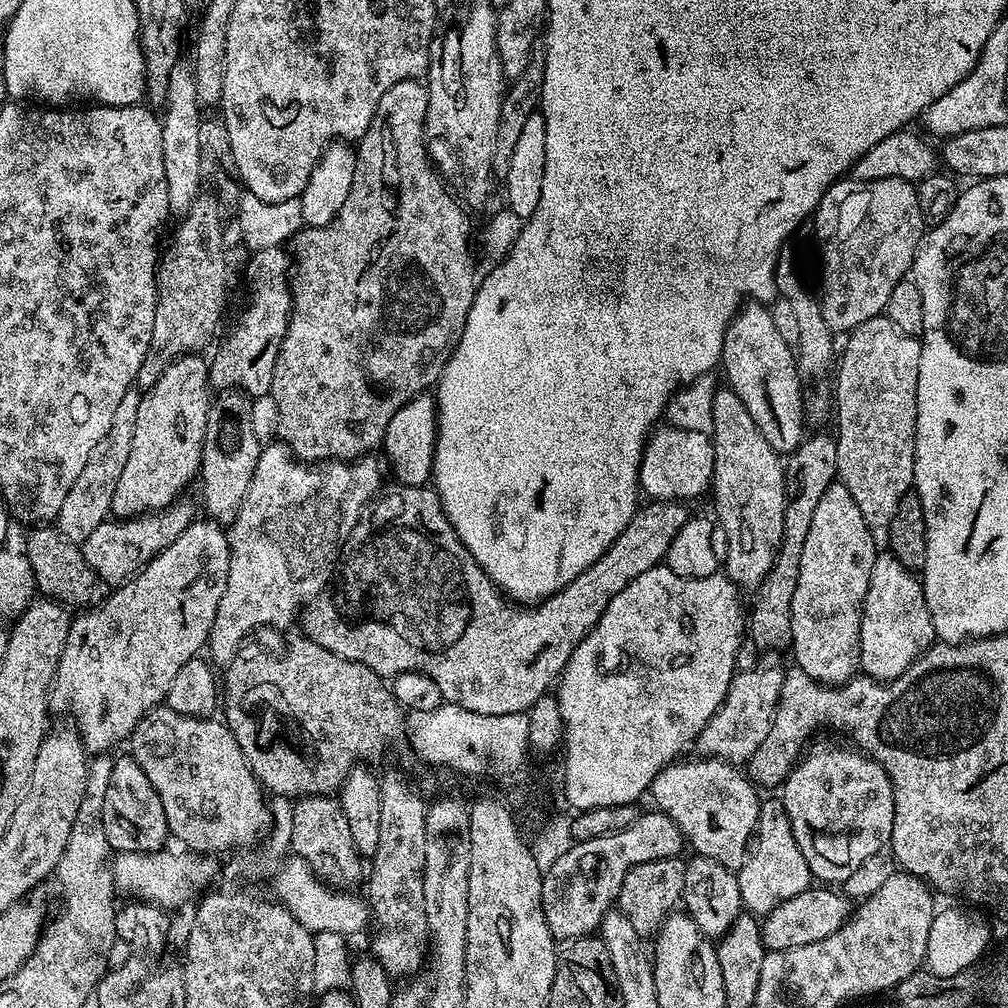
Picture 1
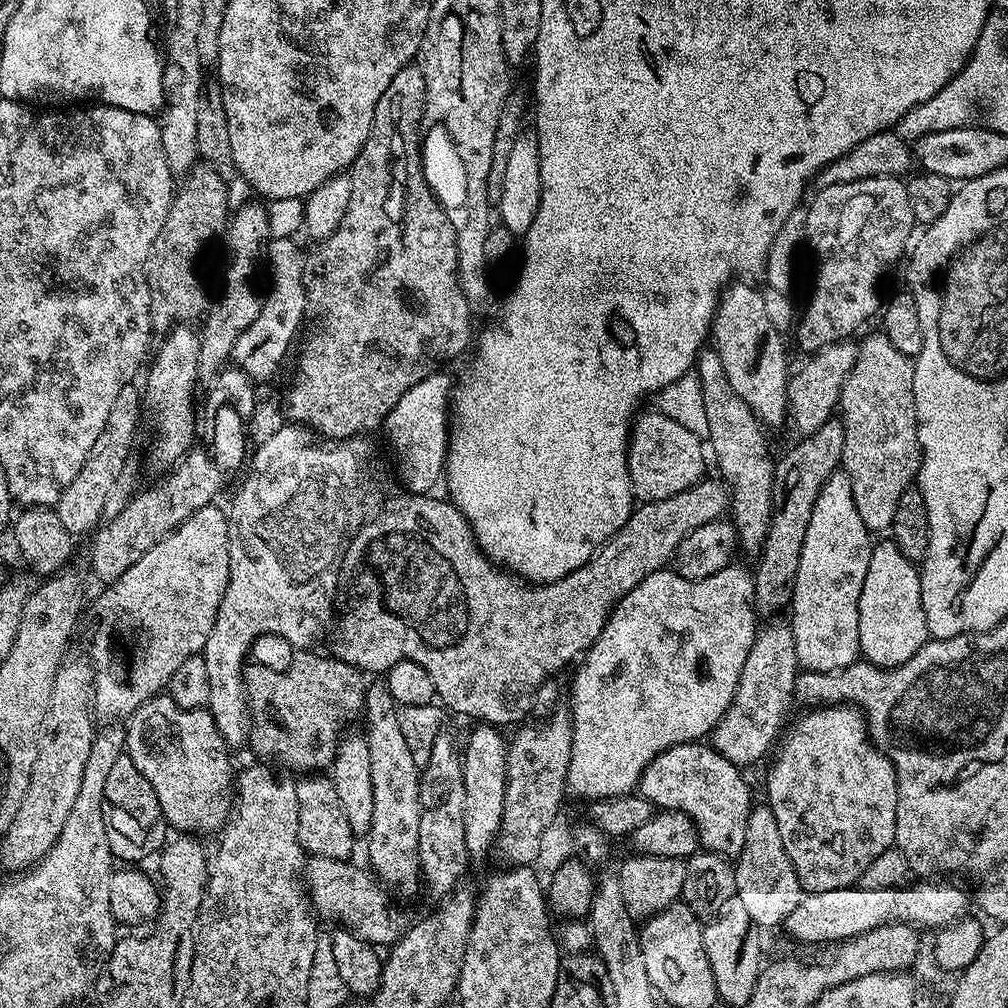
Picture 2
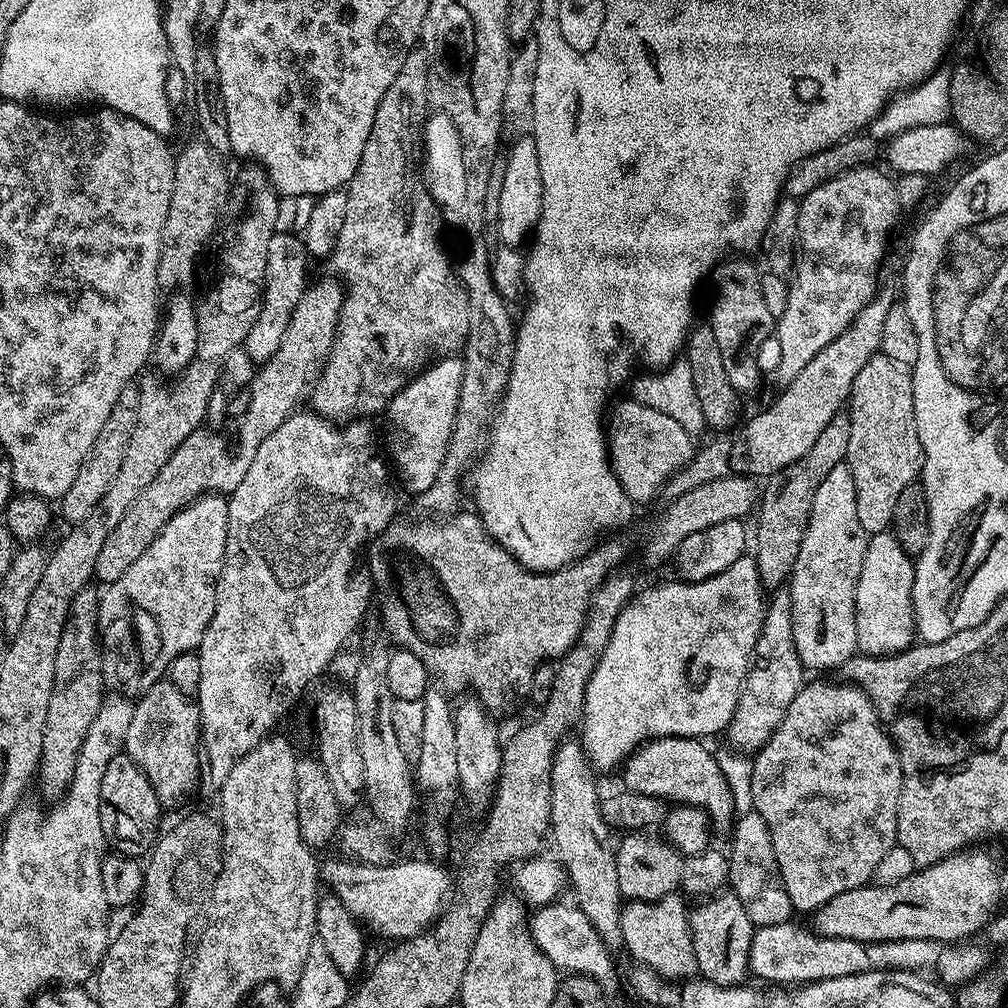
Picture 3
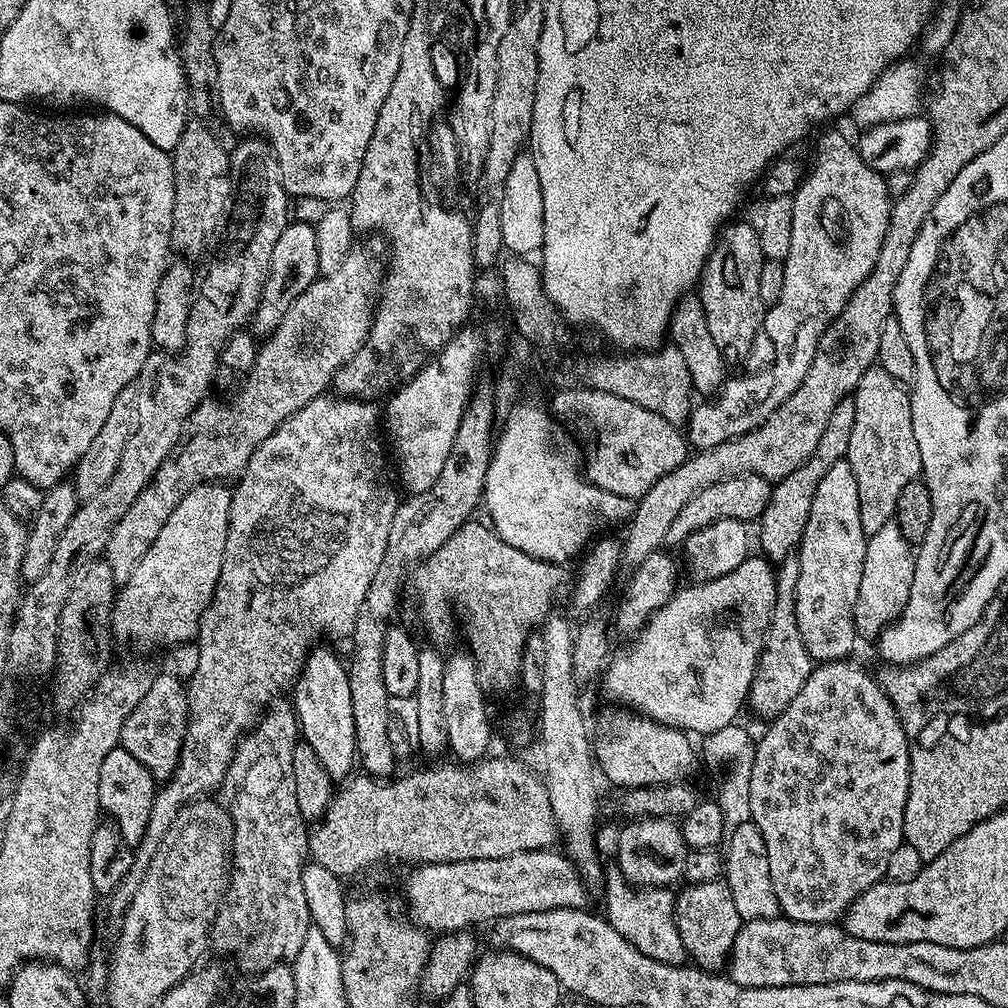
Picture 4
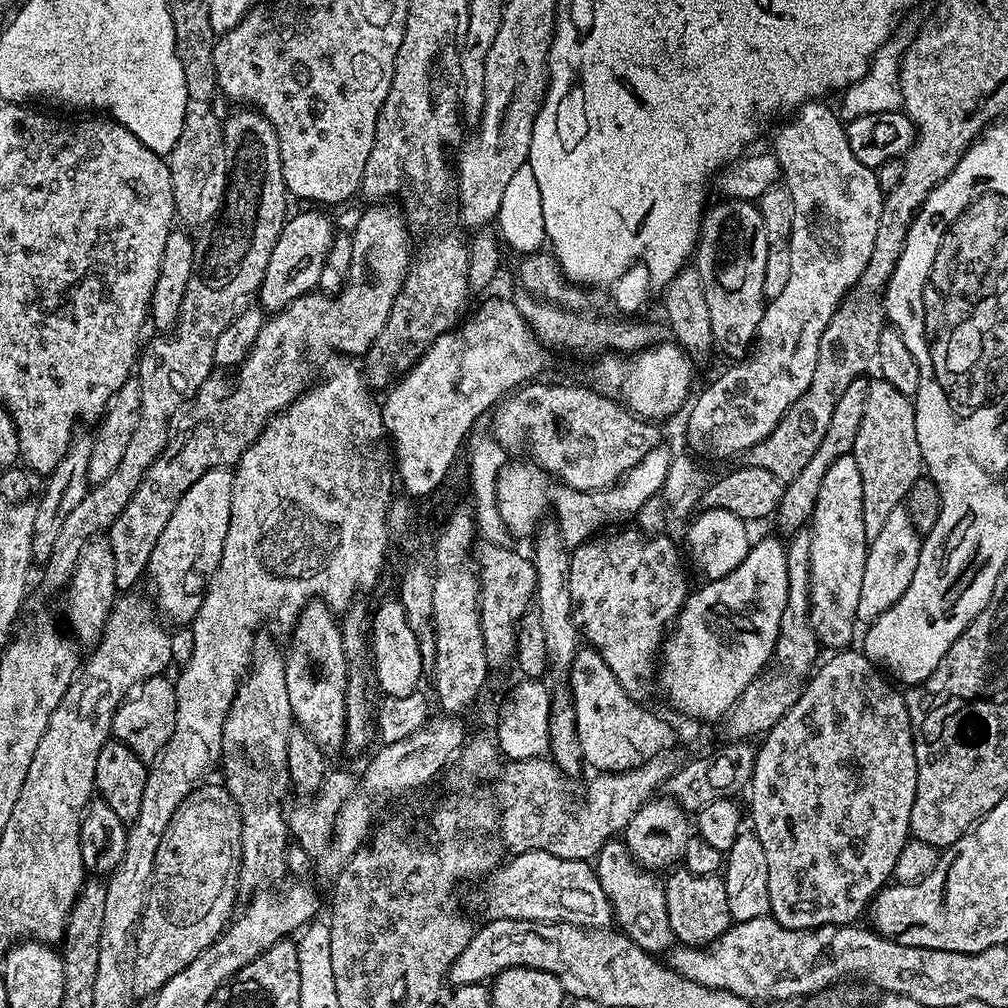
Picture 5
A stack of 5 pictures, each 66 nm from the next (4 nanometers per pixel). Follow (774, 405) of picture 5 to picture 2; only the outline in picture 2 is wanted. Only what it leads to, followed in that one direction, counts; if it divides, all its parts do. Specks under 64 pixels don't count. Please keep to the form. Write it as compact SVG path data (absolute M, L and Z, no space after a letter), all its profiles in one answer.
M871 176L870 178L862 178L858 182L850 182L849 184L839 184L838 186L830 186L829 188L821 188L815 193L816 197L812 200L812 205L807 205L805 234L807 236L807 247L812 247L812 252L816 255L816 277L812 280L812 293L808 296L808 305L804 308L804 313L799 313L798 323L794 328L794 336L800 339L800 348L804 354L811 354L824 348L827 344L835 344L837 342L847 341L852 335L871 318L872 315L879 313L882 308L882 296L880 300L880 283L884 280L884 275L895 266L900 260L900 255L907 253L910 248L910 241L913 239L912 228L917 227L914 212L910 206L910 200L907 197L907 183L898 176Z

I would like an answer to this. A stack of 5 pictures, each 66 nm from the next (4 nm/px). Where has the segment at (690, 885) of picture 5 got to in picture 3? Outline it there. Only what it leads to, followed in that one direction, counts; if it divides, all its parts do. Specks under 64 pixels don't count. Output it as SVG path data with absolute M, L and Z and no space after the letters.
M731 890L721 891L697 904L700 905L691 909L688 921L699 975L718 986L735 988L743 985L747 981L744 979L750 976L748 959L754 931L752 919L746 914L746 906Z

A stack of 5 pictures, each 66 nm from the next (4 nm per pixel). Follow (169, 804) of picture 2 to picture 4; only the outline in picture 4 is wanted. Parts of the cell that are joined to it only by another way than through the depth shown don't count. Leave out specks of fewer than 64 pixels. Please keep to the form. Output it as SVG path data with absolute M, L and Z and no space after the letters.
M153 675L150 690L146 690L146 694L142 694L142 702L138 702L138 706L134 706L134 710L130 710L130 716L126 718L126 722L122 726L119 742L119 747L130 750L130 754L134 754L134 758L138 758L138 762L142 762L142 766L146 766L158 782L171 780L172 772L180 765L180 745L184 742L188 725L188 693L185 685L177 676L163 675Z

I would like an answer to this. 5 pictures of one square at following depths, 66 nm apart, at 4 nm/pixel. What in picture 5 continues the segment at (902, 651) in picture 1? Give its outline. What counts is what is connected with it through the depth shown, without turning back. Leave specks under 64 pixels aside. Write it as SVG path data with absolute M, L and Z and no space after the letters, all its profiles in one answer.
M904 506L896 508L886 518L878 538L871 540L866 554L866 570L862 574L862 594L858 597L857 621L877 620L894 602L906 594L906 586L914 579L914 570L918 570L918 554L922 543L922 533L910 520L910 514Z

